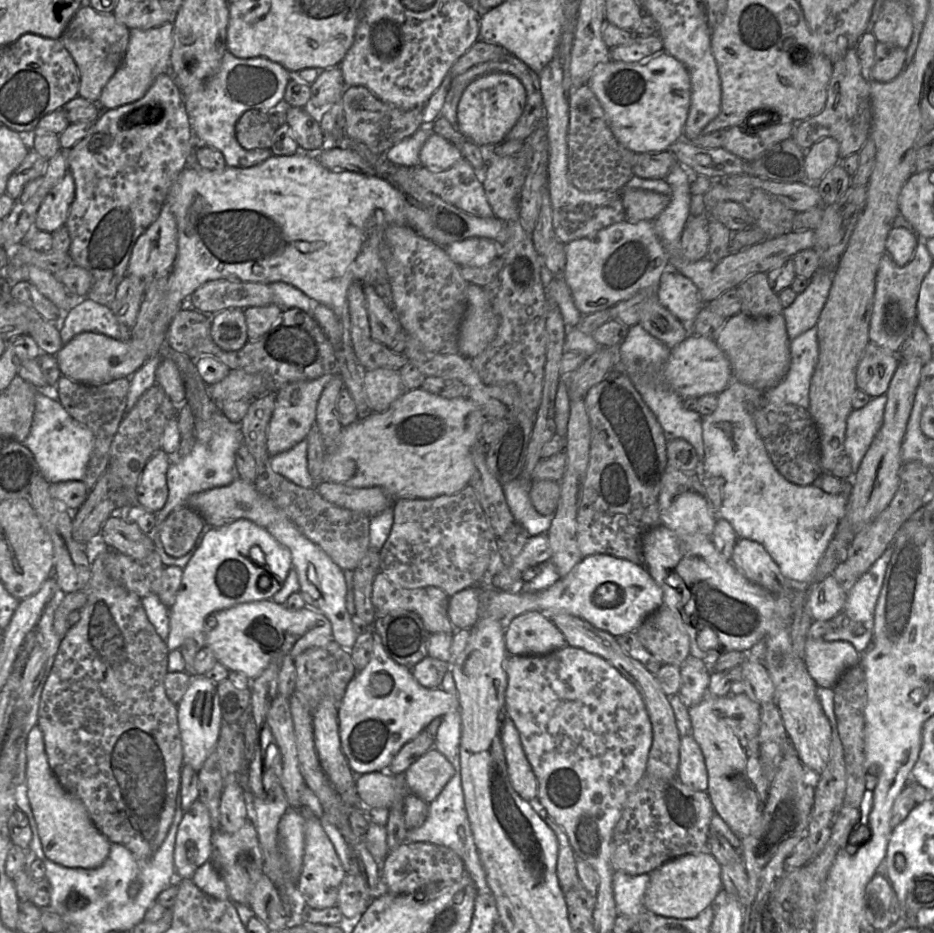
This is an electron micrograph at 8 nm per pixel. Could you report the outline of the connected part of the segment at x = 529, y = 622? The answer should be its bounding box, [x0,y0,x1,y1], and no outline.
[506,611,567,655]

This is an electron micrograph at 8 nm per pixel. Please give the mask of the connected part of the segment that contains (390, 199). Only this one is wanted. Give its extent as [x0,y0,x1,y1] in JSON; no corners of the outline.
[55,151,409,420]

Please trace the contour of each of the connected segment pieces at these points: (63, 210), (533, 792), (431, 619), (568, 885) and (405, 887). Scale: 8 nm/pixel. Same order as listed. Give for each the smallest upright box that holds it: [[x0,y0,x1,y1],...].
[[34,171,74,233],[501,715,538,804],[371,570,459,634],[541,812,580,892],[383,842,466,904]]

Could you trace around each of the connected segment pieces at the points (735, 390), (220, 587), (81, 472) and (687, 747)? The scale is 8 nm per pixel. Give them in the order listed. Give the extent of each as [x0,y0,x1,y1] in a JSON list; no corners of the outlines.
[[695,327,849,583],[168,519,291,650],[24,391,94,483],[677,735,708,791]]

